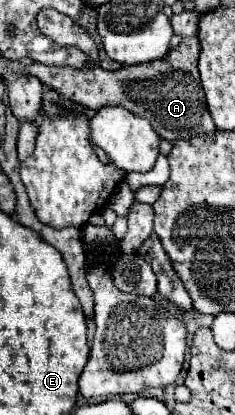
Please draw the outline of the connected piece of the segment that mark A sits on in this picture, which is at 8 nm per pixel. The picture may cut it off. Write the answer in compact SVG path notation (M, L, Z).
M193 36L193 38L183 38L183 42L177 48L173 48L163 60L153 60L149 64L121 66L115 72L97 66L75 70L75 68L51 68L43 64L31 64L19 68L17 74L21 72L27 76L35 76L47 88L59 92L63 98L83 104L91 110L99 110L105 106L123 106L129 112L147 118L161 138L169 142L177 142L199 134L211 134L217 130L207 110L205 92L197 70L197 58L199 58L199 40L197 36Z

